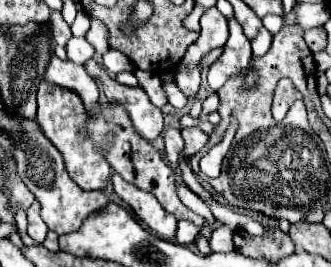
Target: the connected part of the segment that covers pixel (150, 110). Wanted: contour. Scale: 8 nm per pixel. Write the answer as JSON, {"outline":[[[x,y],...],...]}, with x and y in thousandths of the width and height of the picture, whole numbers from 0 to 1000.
{"outline":[[[269,225],[251,247],[269,270],[269,285],[305,315],[305,337],[323,360],[323,375],[335,390],[360,390],[366,404],[384,412],[384,427],[402,457],[402,479],[414,487],[420,509],[462,532],[492,494],[486,412],[450,382],[444,352],[420,322],[396,330],[396,322],[360,315],[287,225]]]}

